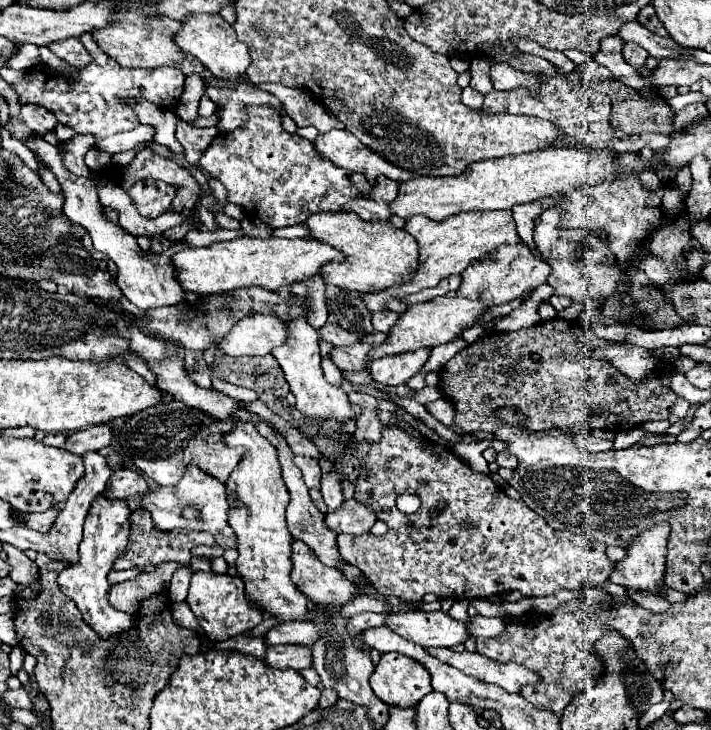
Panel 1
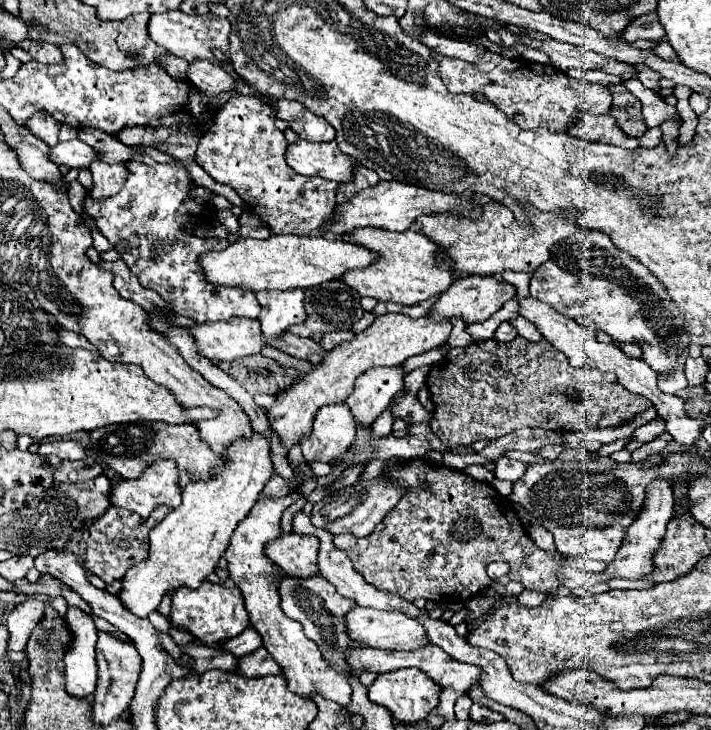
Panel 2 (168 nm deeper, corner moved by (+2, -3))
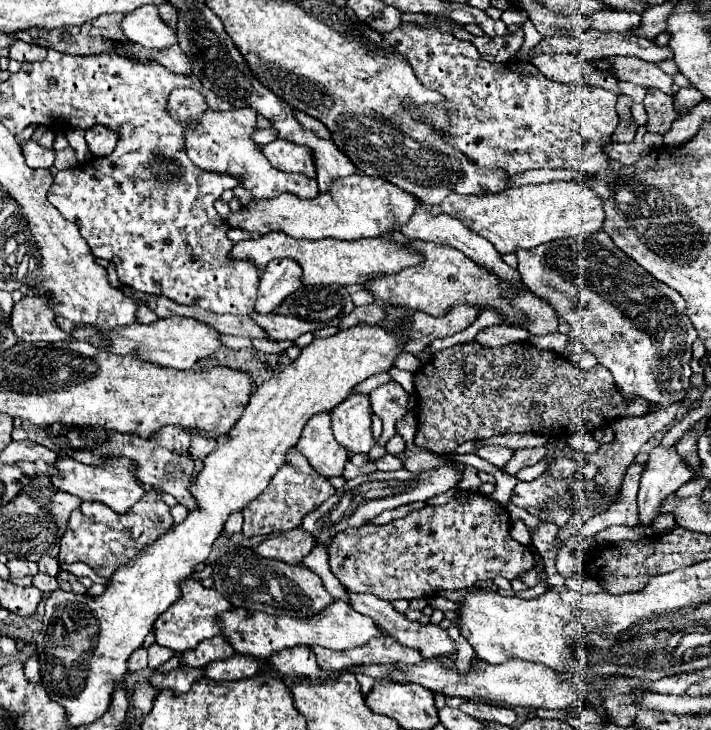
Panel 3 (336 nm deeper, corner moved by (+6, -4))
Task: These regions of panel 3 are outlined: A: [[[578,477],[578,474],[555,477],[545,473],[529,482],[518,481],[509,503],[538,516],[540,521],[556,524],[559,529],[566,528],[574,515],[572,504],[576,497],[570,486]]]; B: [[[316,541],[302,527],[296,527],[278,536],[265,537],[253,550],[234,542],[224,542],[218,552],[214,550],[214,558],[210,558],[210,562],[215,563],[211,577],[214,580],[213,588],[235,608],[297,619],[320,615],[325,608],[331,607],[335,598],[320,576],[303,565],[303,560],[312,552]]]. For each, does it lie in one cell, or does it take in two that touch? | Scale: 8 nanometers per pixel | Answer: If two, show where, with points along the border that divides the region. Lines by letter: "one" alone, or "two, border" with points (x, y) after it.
A: one
B: two, border (253, 550), (257, 555), (280, 559), (292, 566), (302, 565)

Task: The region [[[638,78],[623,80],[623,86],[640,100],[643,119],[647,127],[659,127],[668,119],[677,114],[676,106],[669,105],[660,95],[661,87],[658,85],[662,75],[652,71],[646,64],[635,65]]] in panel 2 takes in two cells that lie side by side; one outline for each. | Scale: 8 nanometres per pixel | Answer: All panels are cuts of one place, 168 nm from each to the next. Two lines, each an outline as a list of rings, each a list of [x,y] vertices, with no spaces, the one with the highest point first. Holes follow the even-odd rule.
[[[638,64],[635,65],[637,68],[638,80],[646,89],[650,89],[654,91],[654,93],[660,94],[661,87],[658,85],[660,83],[660,79],[662,79],[662,75],[656,71],[652,71],[650,67],[647,67],[646,64]]]
[[[637,78],[623,80],[623,86],[640,100],[647,127],[659,127],[661,123],[677,114],[676,106],[669,105],[660,94],[646,89]]]

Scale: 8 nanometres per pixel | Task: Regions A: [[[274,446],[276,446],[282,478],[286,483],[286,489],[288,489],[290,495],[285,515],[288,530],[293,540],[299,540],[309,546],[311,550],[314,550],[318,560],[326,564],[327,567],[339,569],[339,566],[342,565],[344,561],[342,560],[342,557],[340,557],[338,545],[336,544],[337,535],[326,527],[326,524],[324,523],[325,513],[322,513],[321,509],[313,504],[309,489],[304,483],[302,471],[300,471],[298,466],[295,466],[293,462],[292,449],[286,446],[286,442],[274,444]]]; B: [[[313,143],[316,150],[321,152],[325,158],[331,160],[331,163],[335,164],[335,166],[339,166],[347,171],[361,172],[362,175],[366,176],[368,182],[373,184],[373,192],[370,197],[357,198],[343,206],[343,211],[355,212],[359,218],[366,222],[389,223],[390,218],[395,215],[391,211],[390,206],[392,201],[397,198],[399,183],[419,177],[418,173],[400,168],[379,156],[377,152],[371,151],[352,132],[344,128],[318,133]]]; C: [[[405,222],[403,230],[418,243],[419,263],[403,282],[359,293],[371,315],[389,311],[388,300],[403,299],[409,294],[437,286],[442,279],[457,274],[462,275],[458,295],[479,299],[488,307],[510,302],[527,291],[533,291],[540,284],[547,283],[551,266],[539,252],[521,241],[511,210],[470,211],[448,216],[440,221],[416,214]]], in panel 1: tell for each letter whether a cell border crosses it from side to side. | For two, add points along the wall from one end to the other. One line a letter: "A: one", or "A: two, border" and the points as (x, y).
A: one
B: two, border (398, 183), (385, 175), (381, 175), (374, 185)
C: two, border (520, 241), (513, 244), (501, 244), (486, 257), (478, 258), (462, 274)

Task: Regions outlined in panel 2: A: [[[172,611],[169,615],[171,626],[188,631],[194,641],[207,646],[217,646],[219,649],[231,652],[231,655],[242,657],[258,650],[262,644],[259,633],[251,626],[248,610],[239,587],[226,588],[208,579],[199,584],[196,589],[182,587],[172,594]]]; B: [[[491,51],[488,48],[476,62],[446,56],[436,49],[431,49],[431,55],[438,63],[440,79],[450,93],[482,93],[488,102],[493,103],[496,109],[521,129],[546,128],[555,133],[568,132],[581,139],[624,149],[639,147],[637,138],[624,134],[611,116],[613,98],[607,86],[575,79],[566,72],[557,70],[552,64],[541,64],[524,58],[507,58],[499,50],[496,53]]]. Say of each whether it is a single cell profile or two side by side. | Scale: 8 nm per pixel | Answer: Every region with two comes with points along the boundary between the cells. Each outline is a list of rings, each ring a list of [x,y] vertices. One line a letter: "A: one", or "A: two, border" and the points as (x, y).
A: two, border (250, 626), (246, 626), (238, 634), (227, 638), (223, 642)
B: two, border (610, 114), (584, 115), (573, 123), (567, 131)

